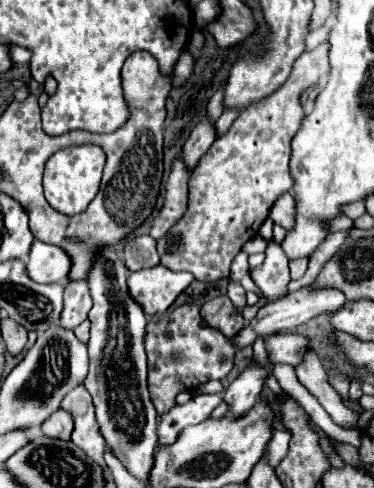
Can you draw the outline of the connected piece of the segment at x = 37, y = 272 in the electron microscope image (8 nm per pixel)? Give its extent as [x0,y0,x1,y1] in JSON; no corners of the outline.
[25,240,71,284]

